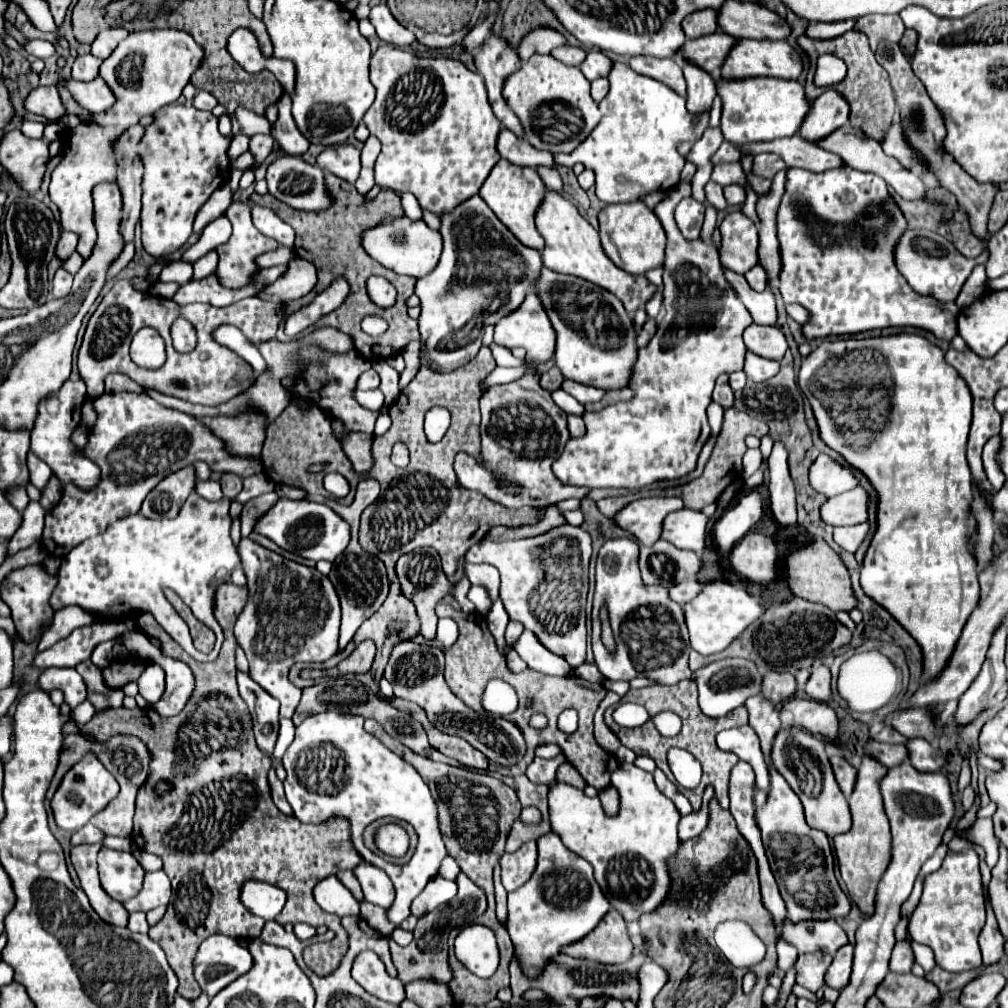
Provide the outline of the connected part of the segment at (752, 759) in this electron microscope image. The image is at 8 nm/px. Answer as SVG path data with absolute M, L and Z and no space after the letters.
M748 724L721 731L716 742L722 750L734 752L740 760L752 764L752 768L756 772L756 786L762 790L768 790L768 786L770 786L768 766L764 762L762 750L760 750L758 736Z

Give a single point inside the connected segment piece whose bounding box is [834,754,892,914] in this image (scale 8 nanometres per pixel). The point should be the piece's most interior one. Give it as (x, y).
(863, 852)

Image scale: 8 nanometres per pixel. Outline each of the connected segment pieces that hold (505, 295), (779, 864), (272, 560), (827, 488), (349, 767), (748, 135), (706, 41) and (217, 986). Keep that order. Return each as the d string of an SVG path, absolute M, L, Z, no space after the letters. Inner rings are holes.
M472 196L466 204L454 208L450 216L442 216L440 228L444 252L432 274L416 284L422 314L422 364L430 362L438 372L450 372L468 364L482 346L482 334L488 324L508 316L524 302L526 294L538 282L542 272L542 254L524 246L496 216L480 196Z
M770 768L772 788L768 794L768 802L762 810L756 812L758 828L762 830L762 842L766 846L766 854L778 880L780 894L788 908L788 920L792 924L804 920L838 920L850 914L852 902L842 892L836 874L834 874L834 854L830 848L830 840L826 832L810 828L804 820L804 808L794 790Z
M250 538L240 540L238 552L248 578L250 600L238 616L234 636L248 656L250 678L280 700L282 718L292 718L302 690L288 680L288 670L294 662L326 662L340 652L340 600L330 578L316 574L314 568L274 554Z
M820 454L810 468L810 484L826 496L838 496L856 488L860 480L852 466L834 462L830 456Z
M324 712L306 718L296 728L296 738L288 746L282 762L288 772L284 790L294 816L306 824L320 824L334 814L346 816L350 820L352 840L360 856L366 862L382 868L396 888L396 900L388 908L388 918L392 924L400 926L402 920L412 914L412 900L432 878L438 876L440 862L448 856L440 834L436 800L418 770L386 748L374 734L366 732L362 716L344 716L336 712ZM376 818L406 820L416 828L416 854L402 868L398 868L398 864L386 862L384 858L378 858L364 846L362 832Z
M752 77L746 80L716 80L722 98L722 134L738 146L748 142L768 142L774 138L798 134L812 102L806 98L804 84L798 80L774 77ZM731 120L731 121L730 121ZM740 120L740 121L738 121Z
M718 30L696 40L688 40L682 46L682 52L678 52L678 56L690 56L690 60L698 60L698 64L702 64L706 72L718 76L728 52L736 42L738 40L734 36L728 36L726 32Z
M214 934L200 944L194 960L194 974L200 988L208 996L216 996L238 976L252 968L254 960L248 948L240 946L238 940L222 934Z

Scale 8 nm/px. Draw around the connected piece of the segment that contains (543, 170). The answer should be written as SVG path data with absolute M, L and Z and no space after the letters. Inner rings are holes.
M545 166L537 167L537 172L542 178L546 187L552 190L561 190L563 187L562 179L556 169Z

